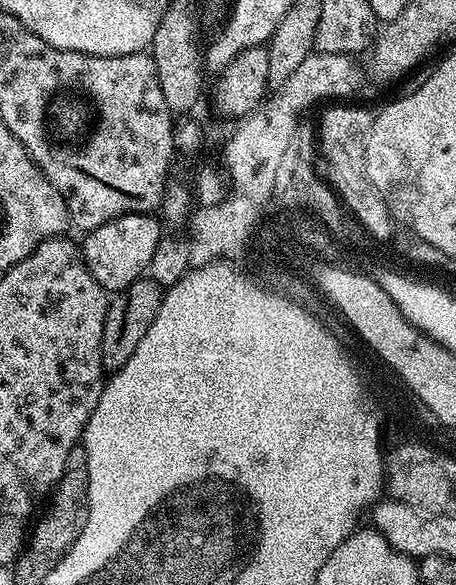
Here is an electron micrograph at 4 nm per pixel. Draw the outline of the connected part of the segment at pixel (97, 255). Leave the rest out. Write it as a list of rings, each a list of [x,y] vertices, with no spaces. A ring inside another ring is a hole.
[[[131,212],[98,226],[83,239],[82,255],[85,266],[90,270],[90,274],[94,274],[105,292],[115,294],[126,290],[126,286],[147,273],[150,258],[154,258],[154,250],[162,239],[162,224],[155,215]]]

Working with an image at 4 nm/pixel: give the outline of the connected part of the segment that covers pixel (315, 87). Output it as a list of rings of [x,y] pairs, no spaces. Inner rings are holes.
[[[313,51],[306,62],[301,62],[298,70],[294,70],[294,74],[282,82],[280,88],[275,89],[253,112],[249,112],[237,123],[240,125],[224,144],[222,168],[227,179],[228,176],[232,179],[241,197],[247,199],[249,196],[264,196],[264,192],[272,188],[272,176],[276,176],[280,152],[284,152],[284,144],[288,144],[288,132],[292,132],[292,120],[296,120],[296,112],[300,112],[300,108],[308,112],[319,100],[340,102],[343,96],[352,96],[359,90],[364,76],[366,80],[366,72],[356,62],[346,54]]]

